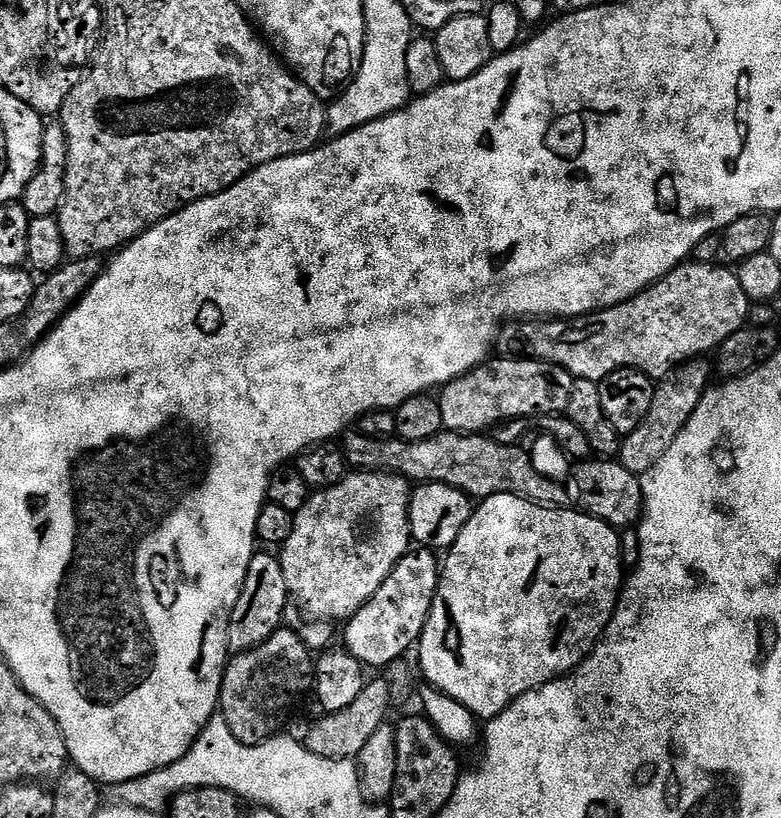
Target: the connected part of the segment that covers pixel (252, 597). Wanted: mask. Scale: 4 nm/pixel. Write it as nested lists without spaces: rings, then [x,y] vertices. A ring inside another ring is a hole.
[[[264,550],[257,551],[250,562],[248,577],[236,603],[236,609],[232,611],[232,621],[228,624],[229,653],[255,652],[264,645],[285,623],[284,611],[287,610],[288,604],[290,605],[290,597],[286,574],[282,574],[279,559],[275,555],[267,556]]]

